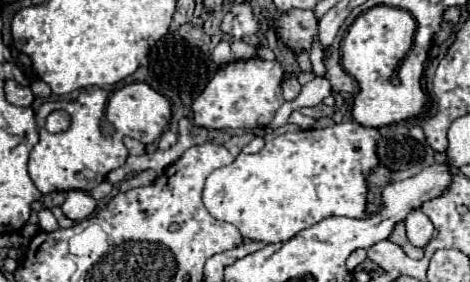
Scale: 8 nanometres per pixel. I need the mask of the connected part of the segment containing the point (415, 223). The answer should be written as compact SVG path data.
M413 210L407 216L405 226L407 226L407 238L409 238L409 242L413 246L423 248L431 240L431 236L433 236L433 224L421 210Z

